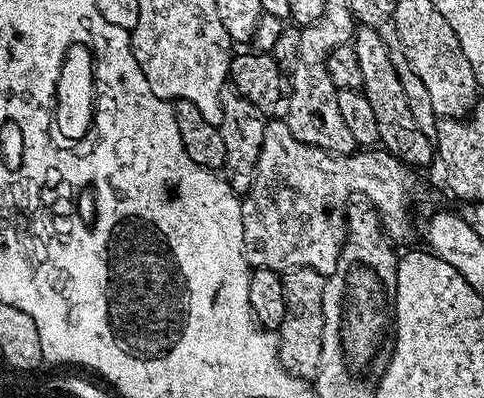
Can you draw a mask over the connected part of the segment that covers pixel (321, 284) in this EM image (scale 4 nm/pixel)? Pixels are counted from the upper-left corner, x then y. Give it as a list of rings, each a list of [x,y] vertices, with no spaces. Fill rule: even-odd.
[[[301,268],[289,270],[282,275],[285,288],[285,320],[281,320],[277,331],[279,344],[279,362],[283,369],[288,370],[295,378],[304,380],[314,379],[317,368],[321,364],[321,332],[323,331],[323,305],[321,296],[325,296],[326,277],[315,270]]]

